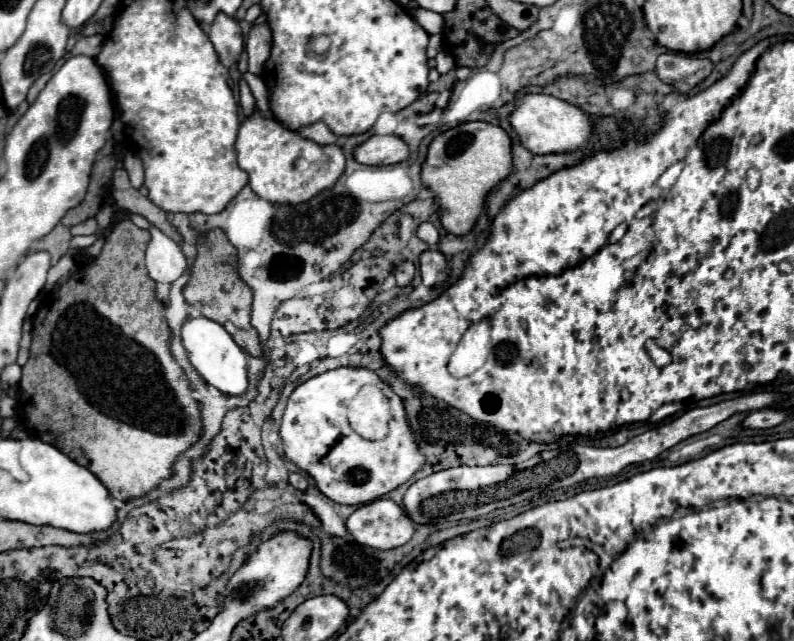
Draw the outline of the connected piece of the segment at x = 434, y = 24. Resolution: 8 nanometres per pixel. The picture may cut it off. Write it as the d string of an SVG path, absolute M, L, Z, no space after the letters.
M419 8L419 10L413 12L411 16L413 16L429 34L441 34L441 32L443 32L443 16L441 16L441 14Z

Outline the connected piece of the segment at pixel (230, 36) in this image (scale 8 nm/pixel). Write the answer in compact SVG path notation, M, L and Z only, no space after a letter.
M219 14L209 28L209 40L215 46L219 62L225 68L237 64L239 54L243 52L243 36L235 18Z

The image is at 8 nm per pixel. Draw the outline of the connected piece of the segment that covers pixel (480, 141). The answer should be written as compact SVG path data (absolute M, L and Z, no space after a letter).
M463 122L439 134L427 154L421 178L423 184L435 192L439 216L445 230L463 236L473 230L483 214L491 190L513 174L513 152L509 134L489 122Z

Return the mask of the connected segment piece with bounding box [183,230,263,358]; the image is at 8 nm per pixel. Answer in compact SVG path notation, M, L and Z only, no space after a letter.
M211 230L199 240L199 254L191 270L191 280L183 288L183 296L191 306L195 306L199 314L225 326L227 332L243 350L247 350L251 356L257 356L257 358L263 356L257 330L251 326L253 290L239 278L237 250L221 230Z

